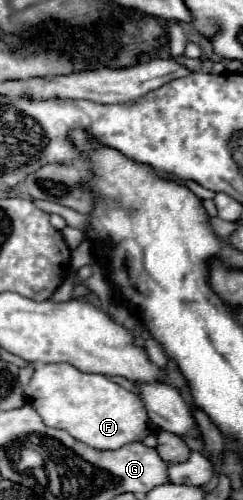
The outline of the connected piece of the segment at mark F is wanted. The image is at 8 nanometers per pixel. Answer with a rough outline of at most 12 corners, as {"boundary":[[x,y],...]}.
{"boundary":[[70,363],[24,395],[48,427],[94,449],[156,431],[138,395]]}

